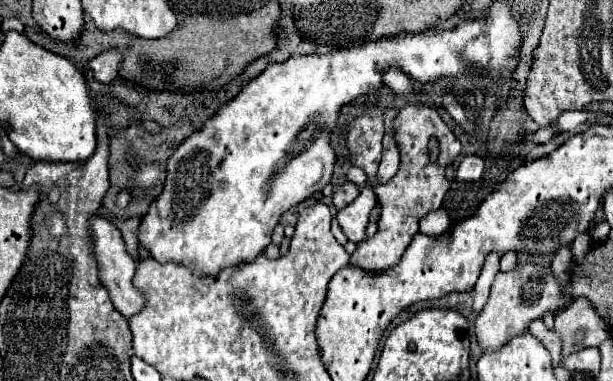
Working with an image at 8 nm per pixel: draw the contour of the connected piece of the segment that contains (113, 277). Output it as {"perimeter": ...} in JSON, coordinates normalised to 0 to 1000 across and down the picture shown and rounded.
{"perimeter":[[[158,564],[148,575],[148,606],[152,606],[152,627],[155,627],[155,669],[158,669],[158,690],[165,701],[165,738],[171,743],[181,785],[184,785],[184,801],[188,811],[204,832],[204,837],[214,837],[217,827],[223,827],[233,806],[237,806],[237,774],[217,748],[217,727],[223,717],[223,701],[227,701],[227,685],[220,685],[207,654],[204,654],[204,633],[197,622],[197,606],[181,585],[175,580],[171,570]]]}

